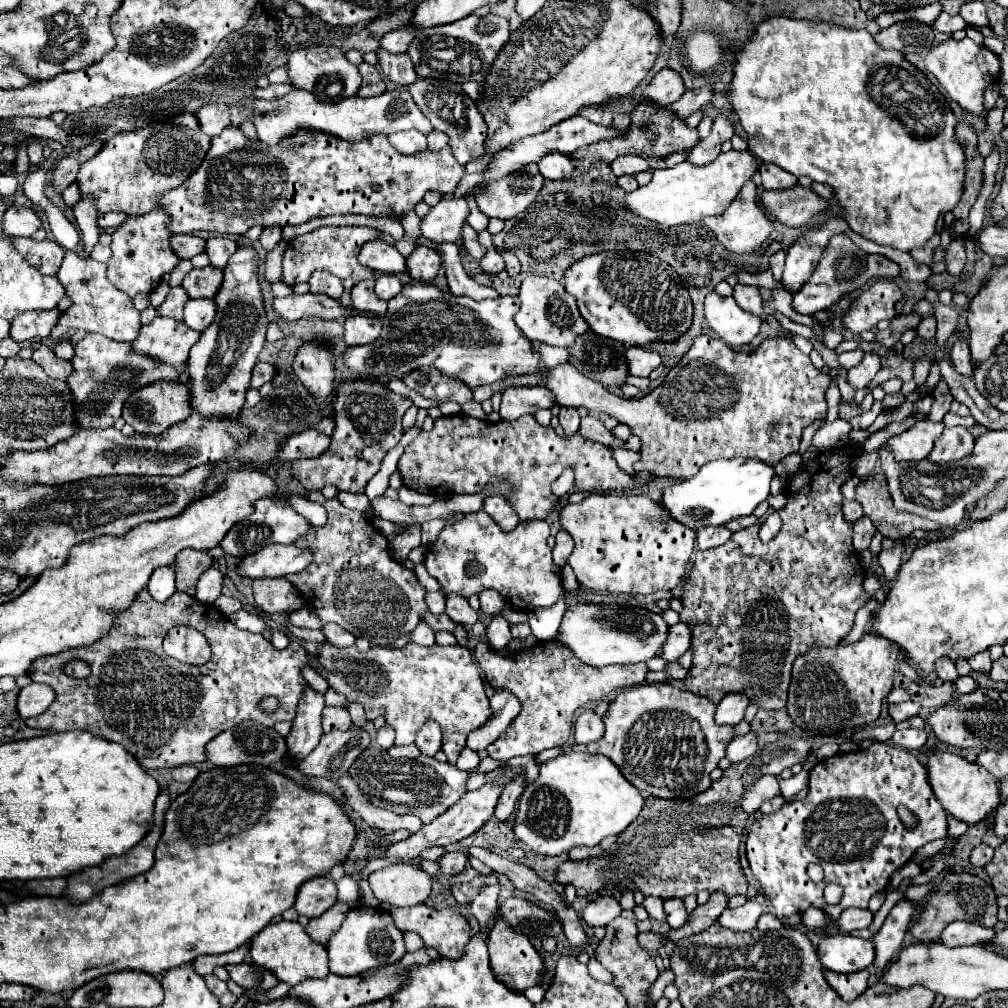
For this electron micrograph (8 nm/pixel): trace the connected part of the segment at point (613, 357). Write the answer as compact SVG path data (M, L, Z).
M586 332L578 336L570 348L572 364L588 378L606 388L620 388L628 378L628 364L624 362L626 344Z

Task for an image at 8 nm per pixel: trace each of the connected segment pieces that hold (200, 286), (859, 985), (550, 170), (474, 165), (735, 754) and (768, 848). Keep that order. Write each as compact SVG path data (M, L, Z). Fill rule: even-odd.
M216 266L194 268L190 270L184 280L182 288L188 292L190 298L214 298L222 284L222 270Z
M860 970L860 972L852 972L852 974L838 974L838 972L824 972L828 984L846 1000L852 1002L854 998L858 998L866 988L868 988L868 978L870 972L868 970Z
M560 152L546 154L544 160L540 160L538 168L540 168L540 174L542 174L546 180L570 178L572 172L574 172L574 166L572 166L572 162L568 160L568 156L566 156L566 154L560 154Z
M486 154L486 156L478 158L478 160L468 162L464 168L466 168L466 172L484 172L486 164L490 164L490 162L492 162L492 154Z
M748 732L748 734L744 734L744 736L734 738L734 740L728 744L726 756L728 756L732 762L742 762L742 760L754 756L756 750L758 750L756 734L754 734L754 732Z
M874 742L866 750L836 754L828 760L818 762L810 770L808 796L802 802L788 802L778 812L764 816L750 826L750 834L746 840L746 858L750 862L752 874L764 888L778 918L802 914L808 908L816 906L832 920L838 920L840 912L848 906L868 908L868 900L890 884L892 874L900 870L920 846L936 838L946 838L946 810L940 806L928 784L926 768L916 760L916 756L900 746ZM900 804L908 806L918 816L920 822L914 830L906 830L900 822L896 814L896 808ZM812 862L824 868L824 880L820 884L814 884L806 874L806 866ZM830 882L844 886L842 902L836 906L826 904L822 896L824 886Z

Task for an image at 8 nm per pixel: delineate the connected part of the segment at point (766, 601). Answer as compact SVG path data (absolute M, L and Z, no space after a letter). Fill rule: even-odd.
M838 446L820 452L812 462L804 462L800 470L790 476L788 504L778 510L782 530L770 542L758 538L760 524L754 524L734 532L724 546L706 552L698 550L694 554L694 568L688 572L680 594L684 606L680 620L692 628L694 636L694 664L690 678L684 680L686 690L714 704L728 692L742 692L760 708L784 708L792 662L800 654L806 654L810 646L836 646L848 636L858 608L872 598L862 586L866 572L852 546L852 524L840 516L840 504L844 500L840 486L852 476L850 466L860 454L860 446Z

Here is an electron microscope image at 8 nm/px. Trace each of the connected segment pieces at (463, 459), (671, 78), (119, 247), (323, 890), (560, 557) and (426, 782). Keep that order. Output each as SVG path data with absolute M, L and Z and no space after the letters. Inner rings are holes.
M466 414L440 416L434 420L430 432L420 432L406 446L398 462L404 486L424 494L476 494L488 486L490 476L506 478L516 488L510 504L516 508L520 520L544 520L548 516L548 512L558 504L550 484L564 468L574 470L576 488L584 494L630 492L638 488L636 482L616 464L604 444L584 440L580 434L574 434L568 440L560 438L552 426L540 426L532 416L492 424Z
M662 68L660 72L656 72L656 76L652 78L652 82L644 88L640 102L668 106L668 104L676 102L682 94L684 94L684 82L682 82L682 78L674 70Z
M154 210L146 216L134 218L128 216L122 226L116 228L112 234L112 258L108 262L108 280L128 296L136 296L140 292L152 292L156 288L156 280L160 280L166 272L172 272L180 258L172 252L170 238L172 232L168 230L170 216L162 210Z
M322 876L320 880L308 880L308 884L300 886L300 892L296 896L294 908L298 914L308 918L322 916L330 906L336 904L336 884L328 876Z
M560 530L560 532L556 534L556 546L554 546L554 564L562 568L562 566L566 564L566 560L568 560L568 556L572 554L572 548L574 548L572 538L568 536L568 532Z
M366 748L356 764L352 764L350 776L364 792L368 800L382 800L392 804L392 812L396 814L414 814L422 818L424 824L432 822L436 816L444 814L452 804L456 804L466 792L468 774L458 770L454 764L438 762L436 758L418 756L416 760L392 760L384 750ZM374 766L376 766L376 782L374 782Z

